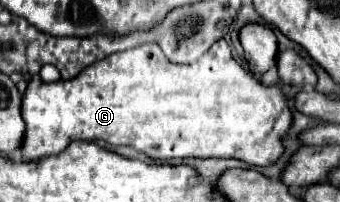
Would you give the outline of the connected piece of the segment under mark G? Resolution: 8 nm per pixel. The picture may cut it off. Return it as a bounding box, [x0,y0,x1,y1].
[19,40,293,166]

